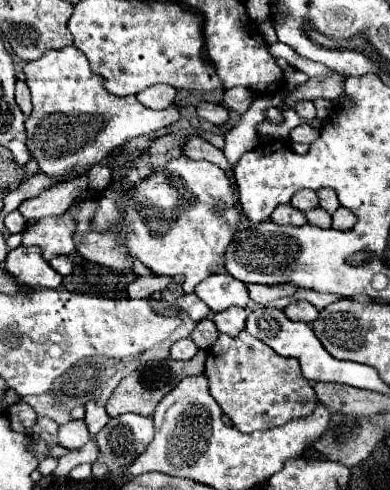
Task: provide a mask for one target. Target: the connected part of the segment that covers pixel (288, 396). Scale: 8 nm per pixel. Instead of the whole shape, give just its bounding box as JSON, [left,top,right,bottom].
[204,330,318,432]

